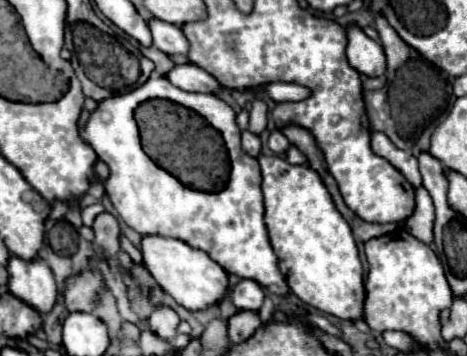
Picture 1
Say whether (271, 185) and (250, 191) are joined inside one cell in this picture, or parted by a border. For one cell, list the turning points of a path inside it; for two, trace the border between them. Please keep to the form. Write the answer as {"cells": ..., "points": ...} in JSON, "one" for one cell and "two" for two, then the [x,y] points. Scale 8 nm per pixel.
{"cells":"two","points":[[257,157],[262,175],[261,189],[265,206],[264,220],[272,248],[278,257],[278,266]]}

